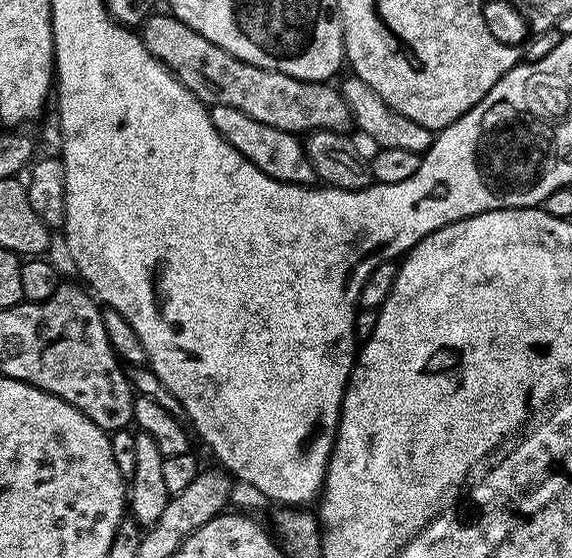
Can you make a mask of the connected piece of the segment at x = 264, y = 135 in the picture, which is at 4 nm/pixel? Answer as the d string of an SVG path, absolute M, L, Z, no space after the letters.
M213 106L211 112L214 125L219 129L220 134L230 145L234 145L234 149L241 151L254 166L262 169L262 173L283 183L308 185L313 182L312 162L304 151L304 143L296 140L299 138L293 132L274 129L262 121L254 121L254 117L233 107Z

